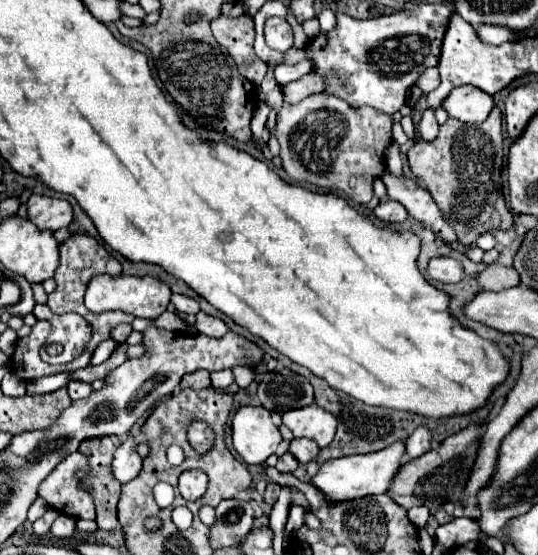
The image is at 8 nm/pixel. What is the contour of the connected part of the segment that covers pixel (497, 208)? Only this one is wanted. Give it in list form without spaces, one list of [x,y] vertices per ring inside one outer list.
[[[495,107],[495,109],[489,113],[489,117],[487,117],[483,123],[479,123],[479,125],[467,125],[467,123],[461,123],[461,121],[457,121],[457,119],[447,119],[447,123],[441,125],[439,135],[437,135],[435,141],[427,143],[427,141],[419,139],[419,141],[409,149],[409,167],[411,167],[413,175],[427,187],[427,191],[429,191],[431,197],[435,199],[437,207],[441,209],[445,221],[455,229],[455,233],[457,233],[457,237],[459,237],[459,241],[461,241],[463,245],[469,247],[469,245],[475,243],[475,239],[477,239],[479,235],[483,235],[483,233],[487,233],[487,231],[493,231],[493,229],[509,229],[509,227],[513,225],[515,215],[513,215],[513,211],[507,207],[505,197],[503,197],[503,191],[501,191],[501,187],[503,187],[503,185],[501,185],[501,183],[503,183],[503,181],[501,181],[501,167],[503,167],[503,135],[501,135],[501,111],[499,111],[497,107]]]

